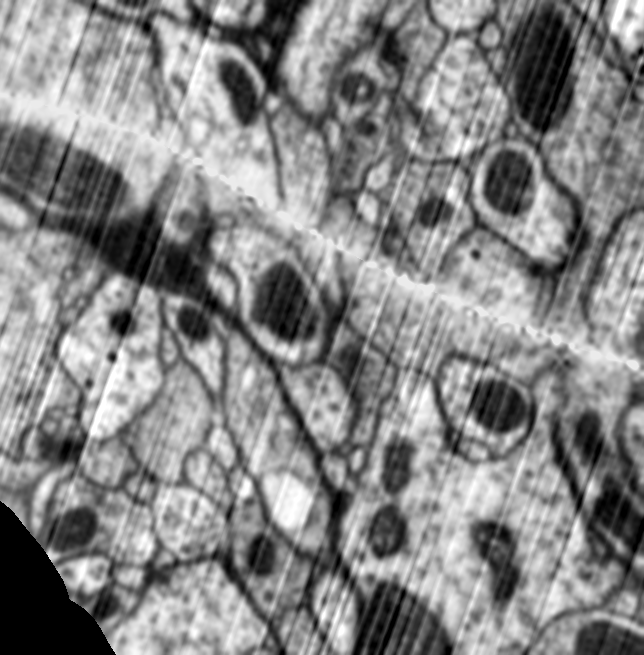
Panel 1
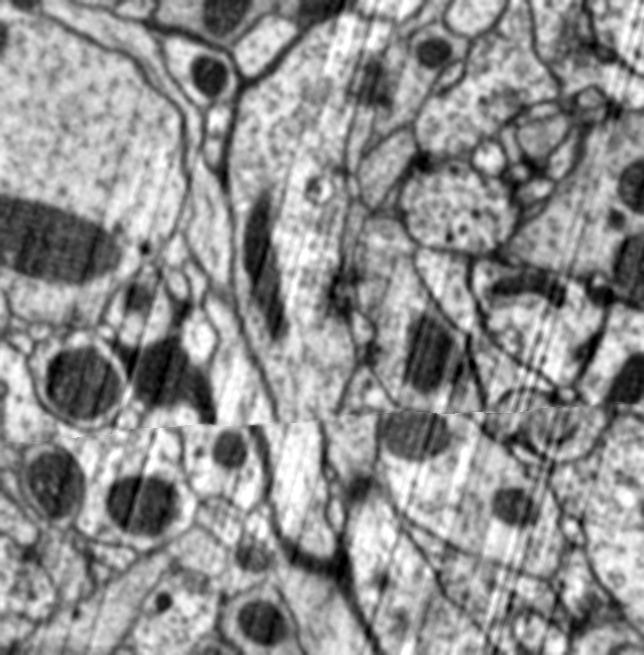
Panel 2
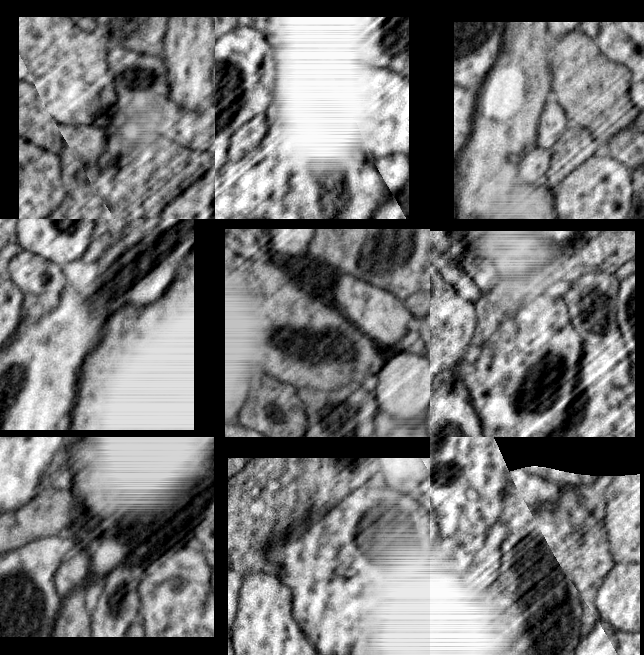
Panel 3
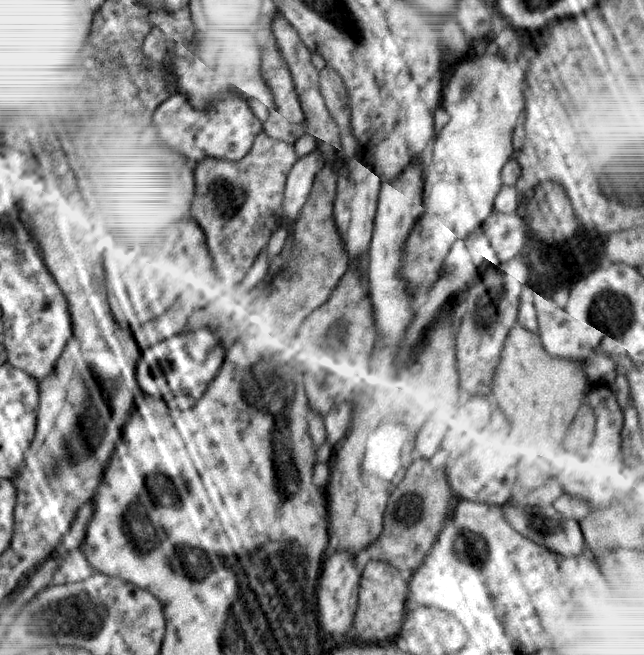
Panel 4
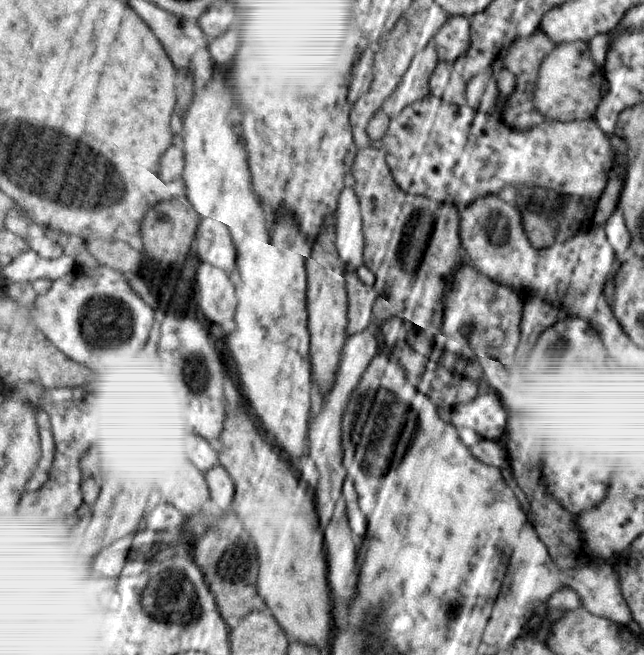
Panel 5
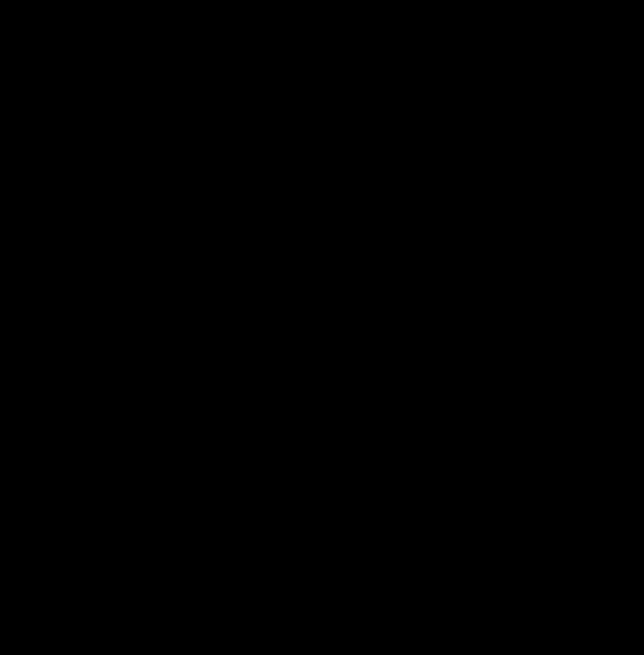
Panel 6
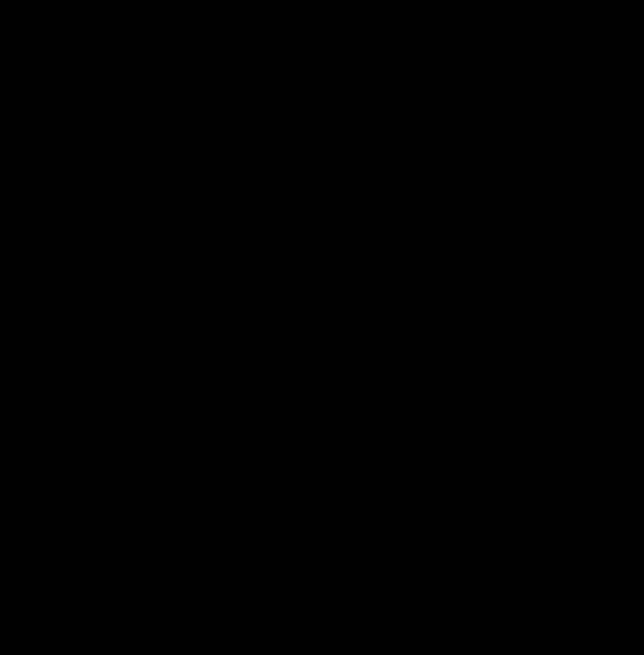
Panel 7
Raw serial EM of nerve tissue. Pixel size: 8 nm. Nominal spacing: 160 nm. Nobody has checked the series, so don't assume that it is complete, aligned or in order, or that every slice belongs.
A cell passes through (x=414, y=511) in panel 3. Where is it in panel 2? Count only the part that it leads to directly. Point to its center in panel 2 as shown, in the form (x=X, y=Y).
(x=550, y=322)

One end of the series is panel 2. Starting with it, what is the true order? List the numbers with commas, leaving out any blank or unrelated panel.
2, 5, 4, 1, 3

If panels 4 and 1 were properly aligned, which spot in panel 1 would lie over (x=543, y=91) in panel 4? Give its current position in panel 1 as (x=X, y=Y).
(x=161, y=100)

